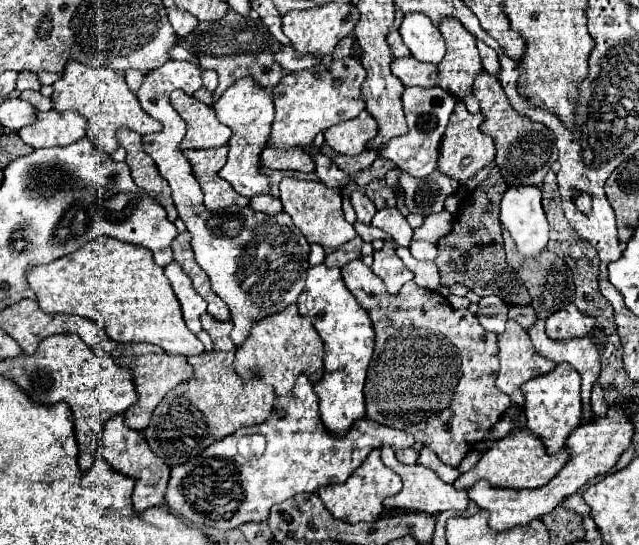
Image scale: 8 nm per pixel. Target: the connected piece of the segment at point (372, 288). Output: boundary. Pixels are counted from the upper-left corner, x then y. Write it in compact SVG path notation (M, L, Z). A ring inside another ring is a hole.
M361 260L345 264L341 276L355 300L367 310L377 338L365 382L367 418L415 436L415 440L433 450L443 464L457 468L465 454L485 438L501 414L511 406L511 398L495 386L499 370L497 336L487 332L477 322L477 316L467 308L453 310L447 298L439 292L419 288L415 282L407 282L397 296L391 296L385 290L383 280L377 278Z

